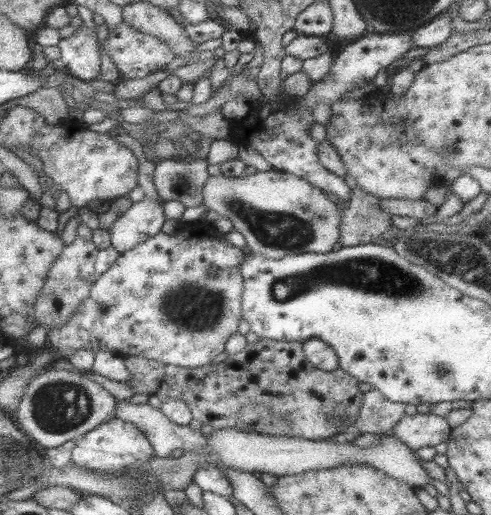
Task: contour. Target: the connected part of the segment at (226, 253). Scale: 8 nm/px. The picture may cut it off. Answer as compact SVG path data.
M211 225L210 228L197 228L193 230L190 239L179 241L177 235L167 235L165 233L158 234L150 238L147 242L141 243L137 248L129 250L120 255L119 259L103 273L92 290L92 295L76 310L76 315L73 315L61 329L53 329L48 334L47 345L54 350L57 359L70 361L79 350L89 349L99 354L102 350L111 350L123 357L147 357L155 361L160 361L165 365L174 365L185 368L197 368L209 365L218 354L225 350L227 339L237 332L239 328L239 320L242 318L242 296L244 291L244 280L240 273L241 261L245 258L247 250L239 249L232 243L227 241L225 235L216 227Z

